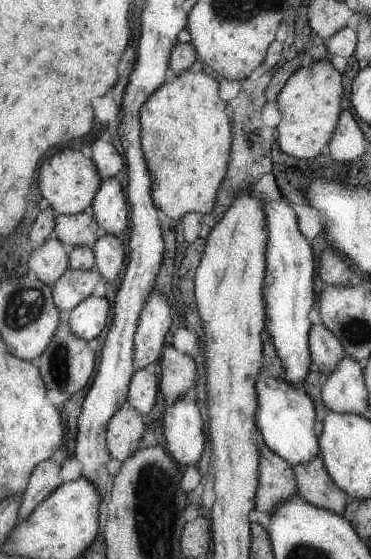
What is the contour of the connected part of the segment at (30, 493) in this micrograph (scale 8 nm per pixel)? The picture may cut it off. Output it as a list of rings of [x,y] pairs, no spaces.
[[[44,460],[33,471],[29,486],[22,495],[22,504],[20,512],[18,512],[20,520],[26,520],[41,502],[46,500],[63,483],[60,476],[61,468],[62,465],[56,463],[55,460]]]

